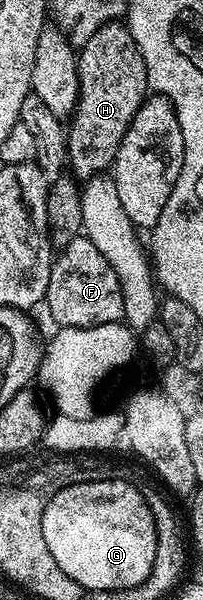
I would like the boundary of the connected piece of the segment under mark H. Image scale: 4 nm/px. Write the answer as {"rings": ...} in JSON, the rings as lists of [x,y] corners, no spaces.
{"rings":[[[112,21],[108,25],[98,27],[98,31],[94,31],[94,35],[90,35],[90,39],[86,39],[86,43],[79,46],[76,67],[80,91],[76,106],[66,125],[68,143],[66,165],[73,178],[87,179],[111,170],[122,135],[126,135],[134,115],[140,109],[141,103],[149,96],[150,90],[144,56],[138,51],[127,24],[120,21]]]}

